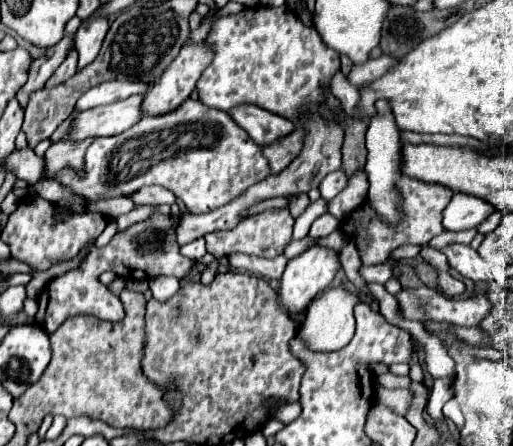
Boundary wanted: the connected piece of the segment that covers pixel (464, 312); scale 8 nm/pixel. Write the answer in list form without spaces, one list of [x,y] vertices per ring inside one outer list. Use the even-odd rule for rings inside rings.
[[[428,286],[422,288],[404,288],[398,292],[398,302],[406,318],[412,320],[446,320],[456,326],[480,326],[488,314],[490,314],[490,300],[486,296],[476,296],[468,300],[452,300],[440,294],[438,290],[432,290]]]

